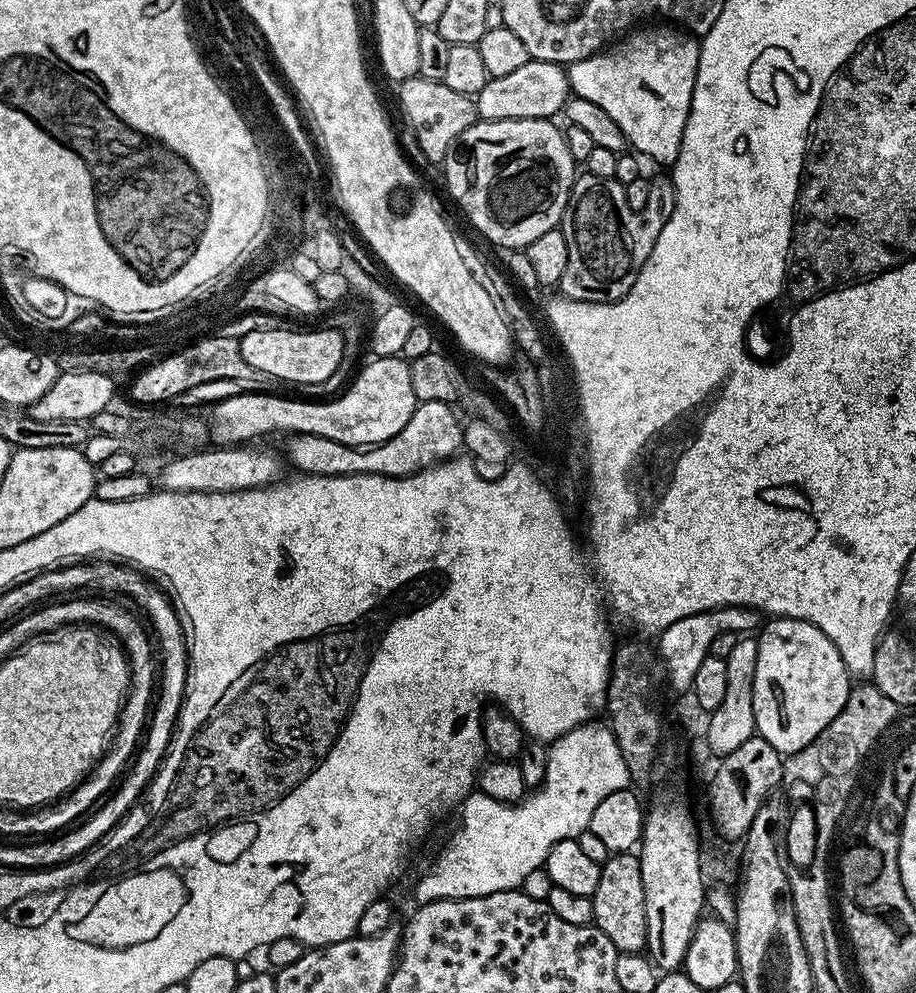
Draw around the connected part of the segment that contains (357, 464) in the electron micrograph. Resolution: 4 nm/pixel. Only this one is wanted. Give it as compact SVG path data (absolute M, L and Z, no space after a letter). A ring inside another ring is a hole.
M442 402L417 403L414 414L394 438L381 444L357 446L334 442L334 438L322 438L318 434L289 435L288 460L297 473L306 476L353 476L354 474L378 474L379 476L412 476L424 468L455 457L462 448L464 429L462 420L452 413L452 404Z

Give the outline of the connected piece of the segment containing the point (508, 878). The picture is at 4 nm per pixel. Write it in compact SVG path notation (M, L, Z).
M589 722L551 741L544 781L531 794L525 795L519 804L503 804L479 790L465 796L458 808L460 829L453 834L444 853L433 862L432 869L417 882L417 901L429 904L435 900L461 900L519 889L526 874L544 867L554 845L588 830L590 814L594 814L598 802L602 802L606 794L614 794L614 790L622 790L630 784L628 767L622 758L622 750L618 750L615 734L611 727L599 728L598 725Z

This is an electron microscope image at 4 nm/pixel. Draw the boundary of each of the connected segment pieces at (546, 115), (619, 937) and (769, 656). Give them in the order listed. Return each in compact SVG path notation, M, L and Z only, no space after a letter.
M530 58L526 66L510 74L489 78L474 99L481 120L546 120L555 117L570 99L568 74L561 65Z
M618 852L609 855L608 860L604 864L600 865L600 877L598 878L598 890L594 890L592 895L592 918L595 927L602 930L602 934L606 934L606 938L610 938L610 942L614 942L617 953L621 952L639 952L645 951L648 943L648 931L646 930L646 902L644 901L644 887L642 886L642 866L640 865L639 855L633 854L632 852Z
M772 618L759 629L758 639L758 666L754 670L754 718L756 732L770 746L774 746L781 754L791 754L810 746L814 738L818 738L842 714L842 706L846 706L846 698L850 691L850 673L842 662L842 654L818 630L816 624L805 620L786 620Z

